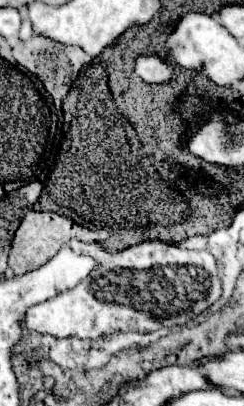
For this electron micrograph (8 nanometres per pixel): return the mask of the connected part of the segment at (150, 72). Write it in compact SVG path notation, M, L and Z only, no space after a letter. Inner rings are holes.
M139 55L135 59L135 73L145 83L167 83L173 79L175 71L173 65L169 65L161 55Z

